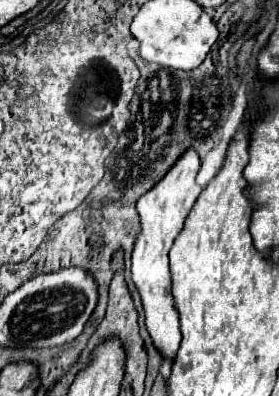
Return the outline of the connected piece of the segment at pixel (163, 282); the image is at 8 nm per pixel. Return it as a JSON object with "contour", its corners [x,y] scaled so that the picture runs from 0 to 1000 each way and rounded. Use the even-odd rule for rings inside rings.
{"contour":[[[674,374],[645,389],[645,399],[609,419],[609,429],[523,485],[495,500],[487,530],[509,556],[509,576],[495,606],[480,611],[473,631],[473,707],[495,722],[495,737],[516,763],[523,793],[523,828],[552,859],[552,874],[573,884],[581,899],[624,904],[638,869],[645,869],[645,813],[638,783],[616,747],[616,692],[602,667],[602,636],[659,576],[674,540],[688,535],[717,470],[703,465],[703,439],[717,429],[717,404],[695,374]]]}

